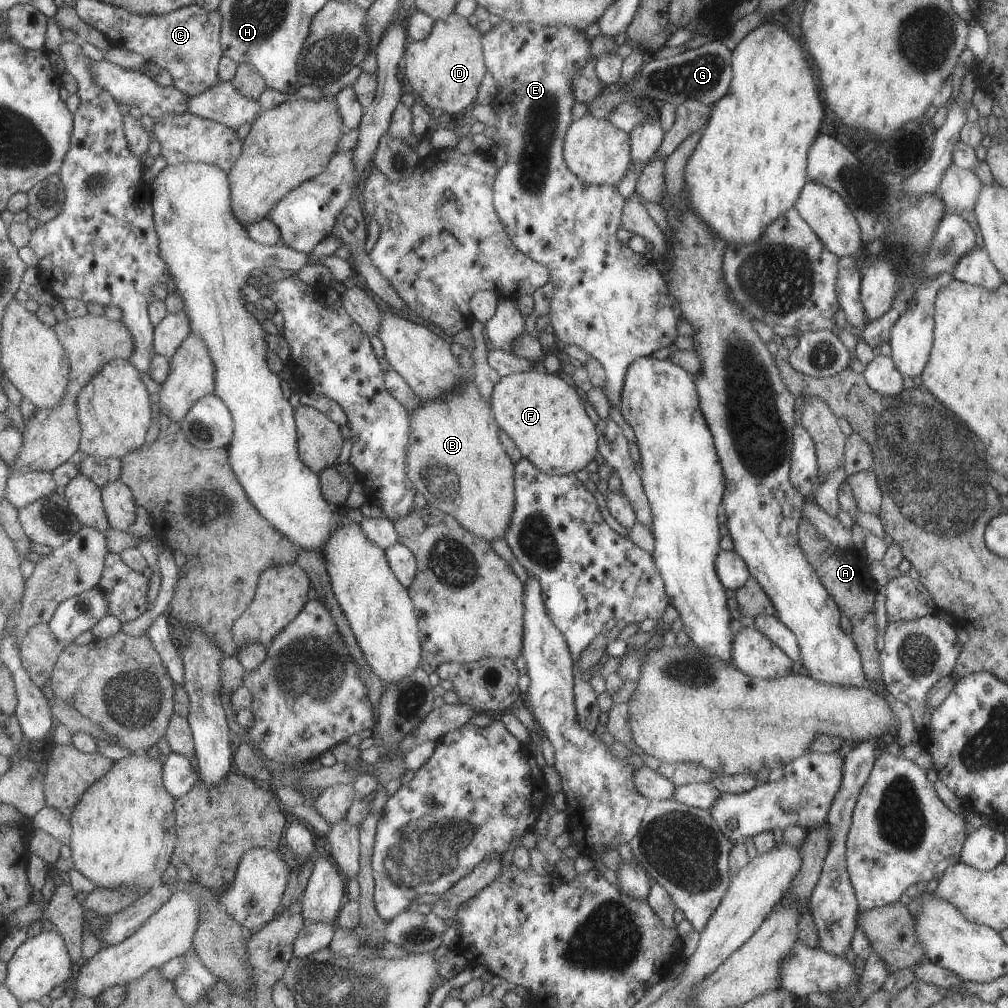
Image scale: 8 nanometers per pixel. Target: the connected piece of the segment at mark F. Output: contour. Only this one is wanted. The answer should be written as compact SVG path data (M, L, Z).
M533 366L527 372L500 377L492 388L489 405L497 426L508 434L523 458L546 475L566 475L587 466L598 452L595 424L587 417L583 401L577 393L573 386L559 376L540 366Z

